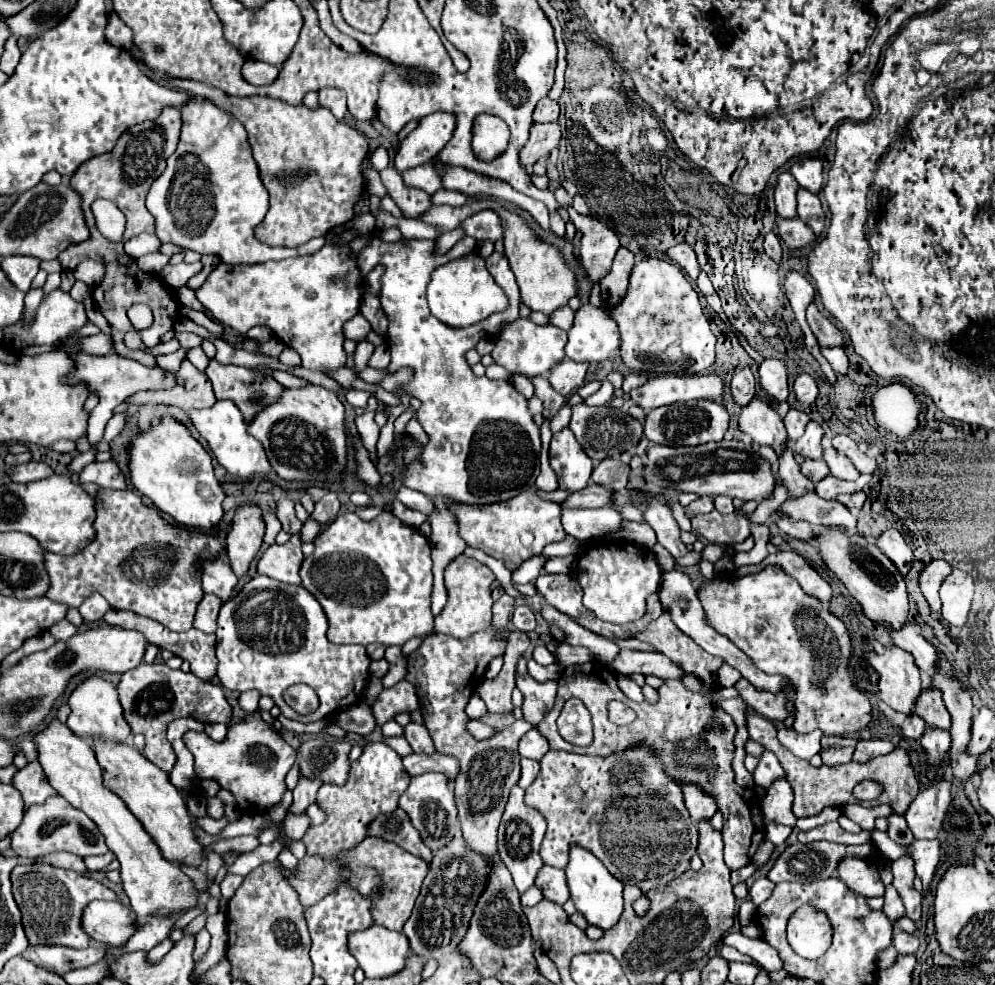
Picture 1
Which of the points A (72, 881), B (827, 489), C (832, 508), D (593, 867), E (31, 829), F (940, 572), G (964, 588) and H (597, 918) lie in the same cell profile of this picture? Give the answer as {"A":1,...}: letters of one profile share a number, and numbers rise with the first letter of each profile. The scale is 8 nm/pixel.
{"A":1,"B":2,"C":3,"D":4,"E":5,"F":6,"G":7,"H":4}

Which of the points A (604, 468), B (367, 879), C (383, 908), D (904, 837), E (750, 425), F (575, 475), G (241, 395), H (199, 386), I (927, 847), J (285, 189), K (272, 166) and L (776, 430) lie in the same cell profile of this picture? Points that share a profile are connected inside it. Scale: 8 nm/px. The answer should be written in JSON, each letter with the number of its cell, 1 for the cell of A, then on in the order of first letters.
{"A":1,"B":2,"C":2,"D":3,"E":4,"F":5,"G":6,"H":7,"I":8,"J":9,"K":9,"L":4}

